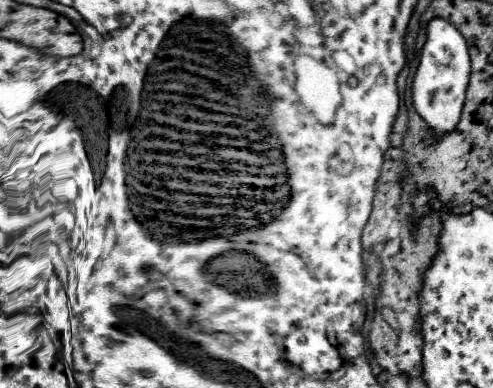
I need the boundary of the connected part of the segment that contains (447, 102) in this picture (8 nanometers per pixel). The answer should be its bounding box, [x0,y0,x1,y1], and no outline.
[412,19,470,135]

